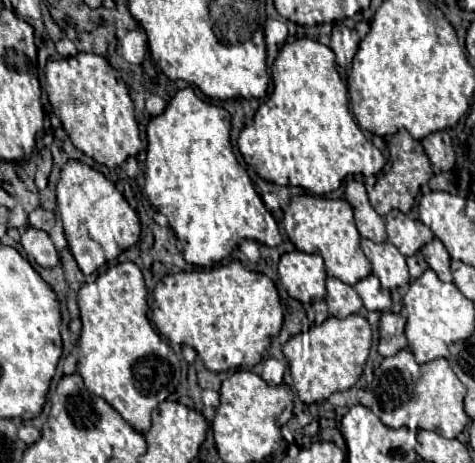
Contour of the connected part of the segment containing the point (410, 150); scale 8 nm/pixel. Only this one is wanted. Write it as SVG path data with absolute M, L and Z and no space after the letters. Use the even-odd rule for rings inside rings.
M401 129L401 131L391 137L388 140L388 151L389 158L391 159L391 169L377 177L375 189L369 193L369 201L371 201L373 209L381 217L385 217L391 209L399 209L403 213L409 213L417 193L421 191L421 186L427 184L433 175L429 158L425 155L425 151L423 151L421 141L415 141L409 135L409 131ZM415 167L419 167L419 169L415 169ZM411 187L413 187L413 191L411 191Z

